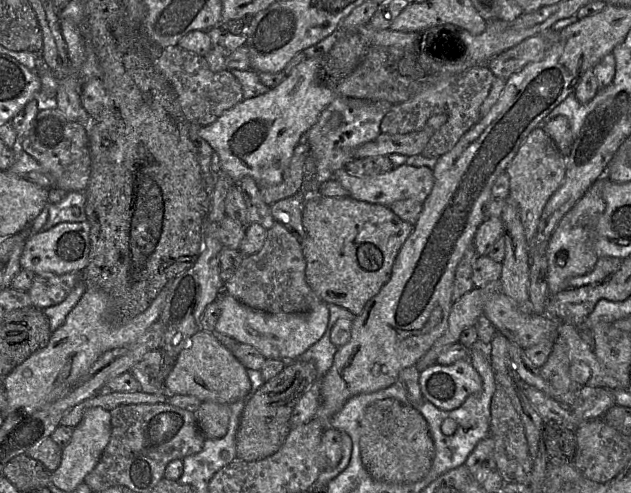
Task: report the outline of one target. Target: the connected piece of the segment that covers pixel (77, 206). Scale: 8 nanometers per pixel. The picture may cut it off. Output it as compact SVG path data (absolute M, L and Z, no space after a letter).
M78 191L67 192L65 198L58 203L48 203L48 218L41 231L46 231L61 222L86 221L85 201L85 193Z

